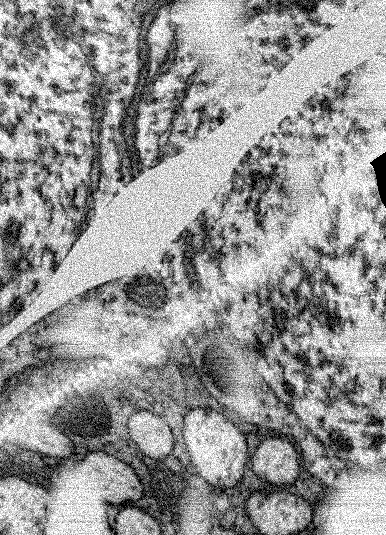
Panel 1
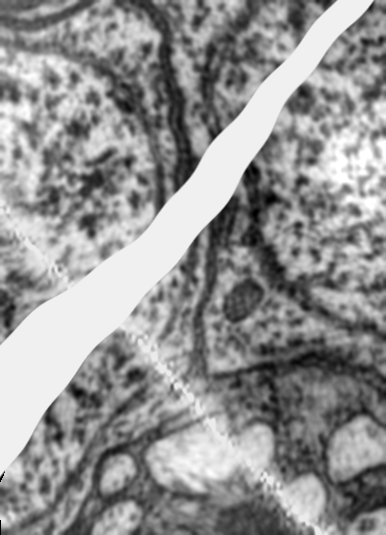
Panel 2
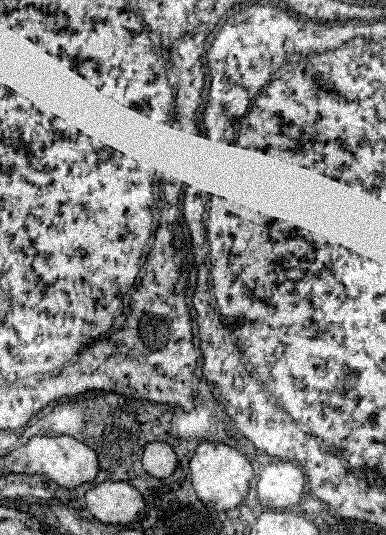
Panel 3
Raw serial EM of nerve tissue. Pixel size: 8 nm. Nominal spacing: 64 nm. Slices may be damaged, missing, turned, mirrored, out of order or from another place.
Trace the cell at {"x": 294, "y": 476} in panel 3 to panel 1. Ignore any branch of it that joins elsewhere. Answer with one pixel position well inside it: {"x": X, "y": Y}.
{"x": 276, "y": 462}

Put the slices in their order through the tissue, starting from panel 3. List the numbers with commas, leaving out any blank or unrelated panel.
3, 2, 1

